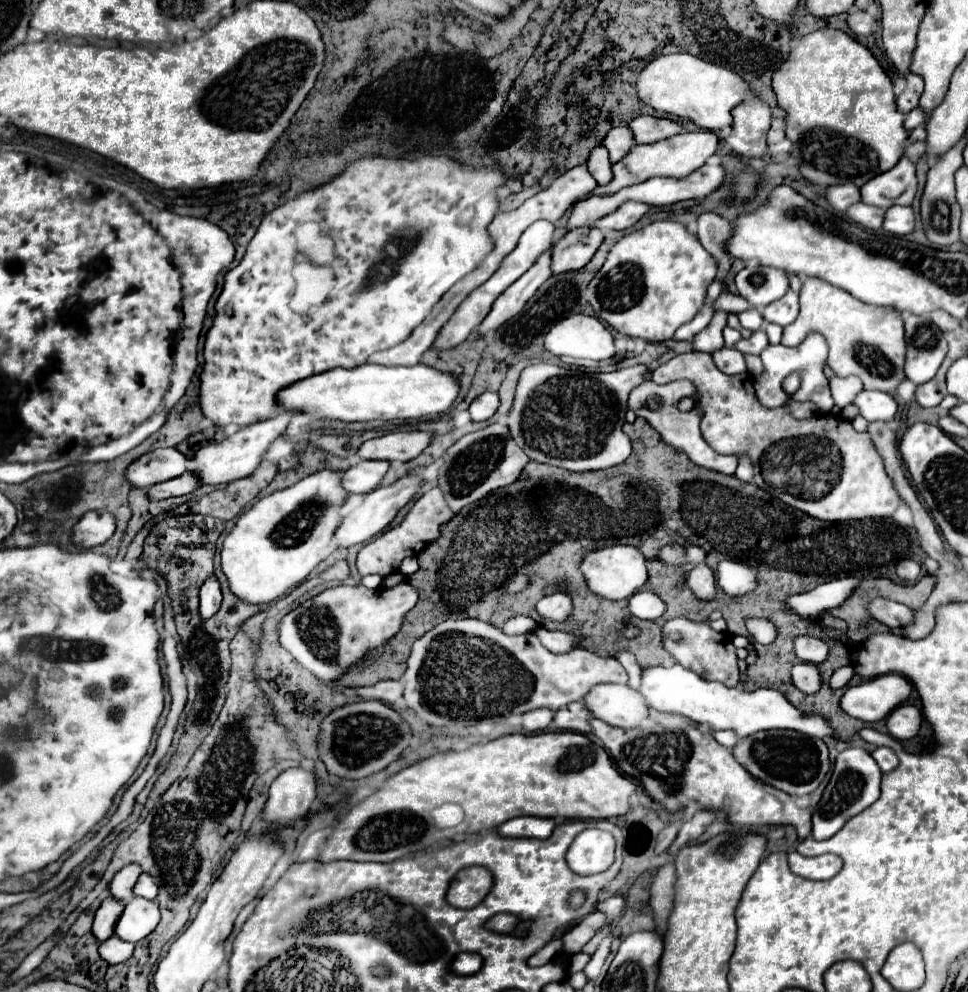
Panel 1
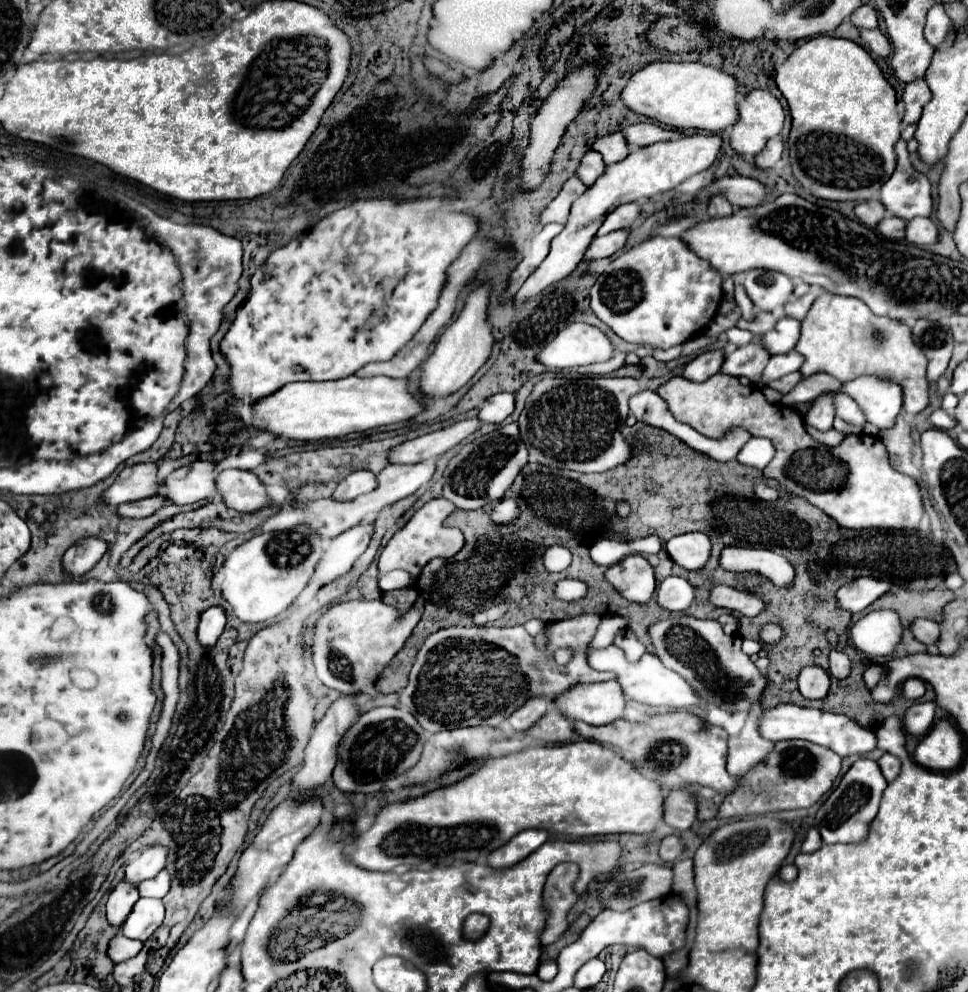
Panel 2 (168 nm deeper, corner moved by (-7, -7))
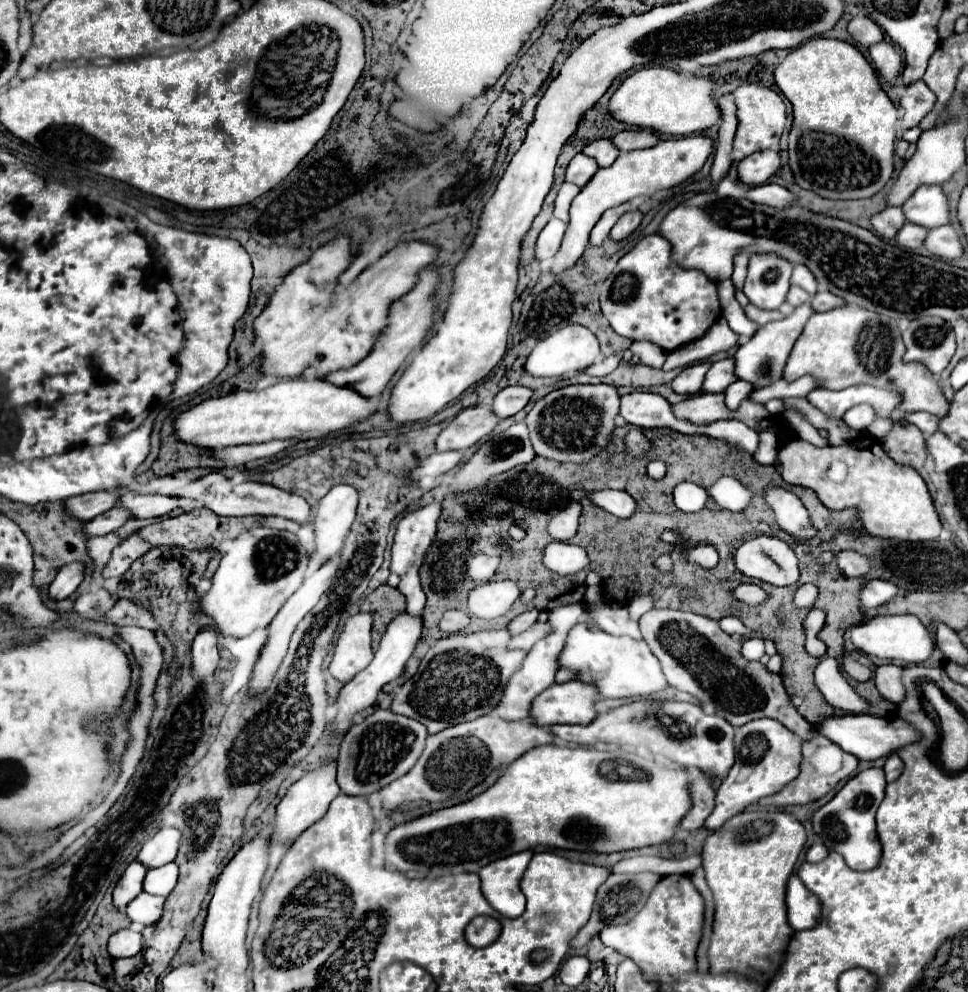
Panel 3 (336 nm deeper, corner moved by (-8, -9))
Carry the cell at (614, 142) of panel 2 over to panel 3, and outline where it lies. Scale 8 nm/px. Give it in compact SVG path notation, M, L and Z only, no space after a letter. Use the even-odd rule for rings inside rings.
M597 139L597 141L591 141L585 149L583 149L585 155L597 159L597 165L599 167L609 167L613 165L613 161L619 157L619 149L615 149L613 141L611 139Z

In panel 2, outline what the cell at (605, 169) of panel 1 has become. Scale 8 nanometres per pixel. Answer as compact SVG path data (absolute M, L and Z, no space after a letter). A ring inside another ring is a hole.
M588 151L584 157L582 157L582 161L580 161L580 165L578 165L578 169L576 169L576 177L586 185L586 187L590 187L590 185L594 185L594 181L604 173L604 161L602 161L602 155L600 153L596 153L596 151Z

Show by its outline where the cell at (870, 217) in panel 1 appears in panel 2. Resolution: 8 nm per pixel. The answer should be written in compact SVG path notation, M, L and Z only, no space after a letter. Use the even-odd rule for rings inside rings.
M886 217L878 225L878 233L886 239L904 239L906 237L906 221L898 217Z

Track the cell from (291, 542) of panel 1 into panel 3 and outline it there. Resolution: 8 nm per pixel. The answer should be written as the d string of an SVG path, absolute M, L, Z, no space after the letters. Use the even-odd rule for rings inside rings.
M257 527L239 535L223 555L213 575L213 585L201 599L201 611L211 615L215 627L231 637L245 637L259 627L267 627L285 601L301 587L309 555L297 535L289 531Z

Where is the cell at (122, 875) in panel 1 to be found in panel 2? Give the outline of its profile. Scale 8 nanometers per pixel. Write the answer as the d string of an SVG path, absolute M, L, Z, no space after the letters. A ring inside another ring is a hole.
M150 845L134 861L126 865L126 879L138 885L144 879L152 879L158 871L164 869L164 865L166 865L166 847Z

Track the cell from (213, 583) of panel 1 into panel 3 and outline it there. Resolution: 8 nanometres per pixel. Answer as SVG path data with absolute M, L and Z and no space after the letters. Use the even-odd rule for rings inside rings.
M213 625L203 627L195 635L191 657L193 657L193 675L197 679L203 679L203 677L211 675L217 669L217 663L219 663L219 655L217 655L217 631L215 631Z

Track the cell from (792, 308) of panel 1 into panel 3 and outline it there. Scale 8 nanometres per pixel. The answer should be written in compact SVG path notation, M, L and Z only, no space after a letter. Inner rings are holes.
M819 291L813 299L811 299L811 307L815 311L827 311L831 307L837 307L837 305L843 305L843 299L835 299L835 295L827 293L827 291Z

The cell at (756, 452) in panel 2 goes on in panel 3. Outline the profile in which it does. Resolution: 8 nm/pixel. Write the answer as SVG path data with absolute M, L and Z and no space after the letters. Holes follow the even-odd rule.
M763 431L761 433L761 441L759 441L759 449L753 453L753 459L759 465L773 465L775 457L777 457L777 437L773 431Z

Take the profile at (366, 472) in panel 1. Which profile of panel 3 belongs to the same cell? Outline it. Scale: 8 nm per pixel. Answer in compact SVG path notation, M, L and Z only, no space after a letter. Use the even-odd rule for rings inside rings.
M347 483L335 485L321 501L317 517L313 523L315 529L315 553L323 561L337 555L343 547L343 537L355 521L359 491Z

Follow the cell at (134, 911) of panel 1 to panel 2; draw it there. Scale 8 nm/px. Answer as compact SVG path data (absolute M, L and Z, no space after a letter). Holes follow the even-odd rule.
M140 897L132 907L128 919L122 923L122 933L130 939L146 941L164 919L164 905L160 899L144 899Z

